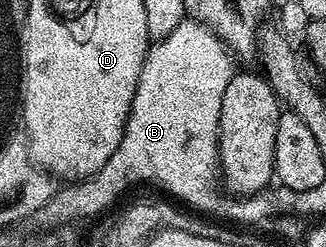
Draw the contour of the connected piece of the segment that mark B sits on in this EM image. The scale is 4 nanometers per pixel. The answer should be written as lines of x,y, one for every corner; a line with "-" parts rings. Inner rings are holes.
186,18
183,22
179,22
179,26
175,26
175,31
172,34
167,34
167,38
156,41
150,47
149,53
145,56
145,61
141,67
141,73
139,74
139,82
137,83
137,89
135,90
135,98
131,102
131,110
129,111
129,117
125,123
125,133
123,138
119,142
119,146
115,146
115,154
111,154
109,161
96,172
94,176
86,176
83,180
70,183
68,186
62,187
58,191
57,195
53,199
45,203
43,209
43,216
46,216
50,220
50,225
53,226
69,226
72,220
89,220
92,216
97,216
100,212
105,212
125,191
128,190
132,184
154,184
157,188
162,188
165,192
170,192
174,196
174,201
182,200
185,205
190,209
196,210
201,214
215,214
211,212
226,212
233,220
238,220
238,225
241,226
255,226
251,224
260,225
265,222
265,212
275,212
277,214
277,208
285,208
285,204
277,204
277,200
281,200
281,192
275,192
271,187
264,192
255,192
252,196
246,196
244,198
229,198
229,201
225,201
223,197
217,193
216,184
219,184
219,161
217,158
217,131
219,130
219,110
223,110
223,93
227,90
227,82
231,82
231,78
235,75
235,63
234,57
231,55
225,43
212,30
201,24
198,20
192,18

